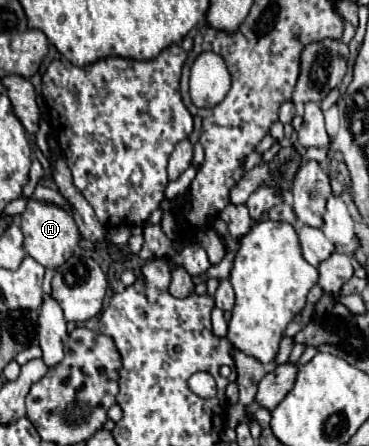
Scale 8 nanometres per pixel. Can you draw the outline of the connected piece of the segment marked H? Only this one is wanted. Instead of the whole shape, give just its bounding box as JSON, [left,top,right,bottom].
[21,201,81,269]

